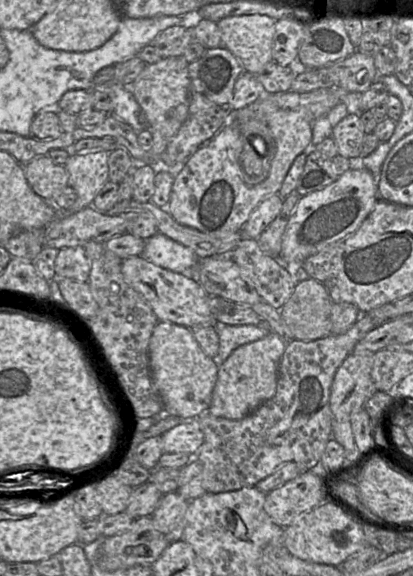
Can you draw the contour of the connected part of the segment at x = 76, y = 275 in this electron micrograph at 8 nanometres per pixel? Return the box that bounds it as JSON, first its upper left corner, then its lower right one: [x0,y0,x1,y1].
[55,246,92,282]

